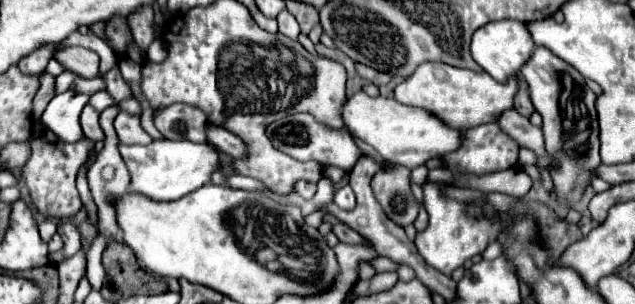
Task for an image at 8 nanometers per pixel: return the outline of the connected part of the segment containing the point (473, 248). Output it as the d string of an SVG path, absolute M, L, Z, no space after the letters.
M424 184L424 206L430 214L430 224L424 232L418 232L416 236L416 248L420 256L428 262L428 266L434 266L442 274L450 276L458 266L462 266L466 260L470 260L476 254L482 254L482 250L488 246L490 240L496 240L500 226L492 222L490 218L476 220L466 214L466 204L458 204L456 200L442 198L440 184Z

